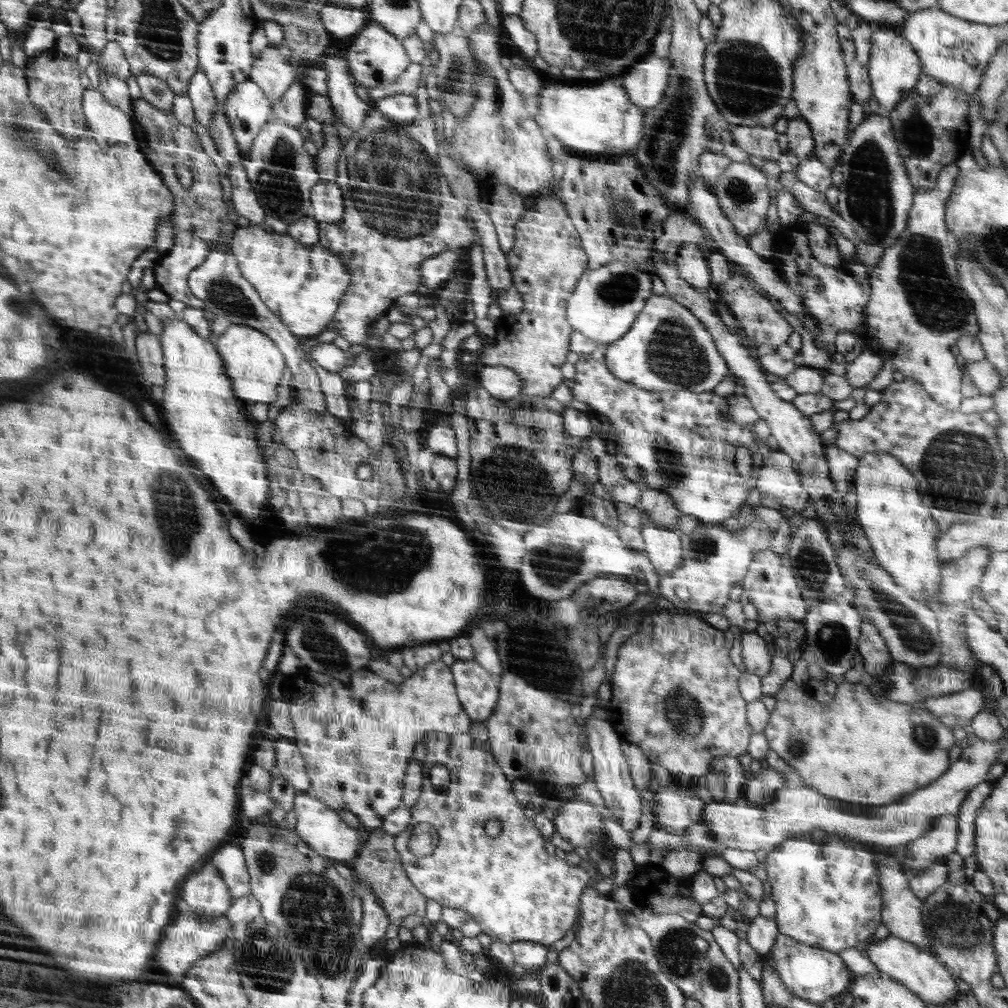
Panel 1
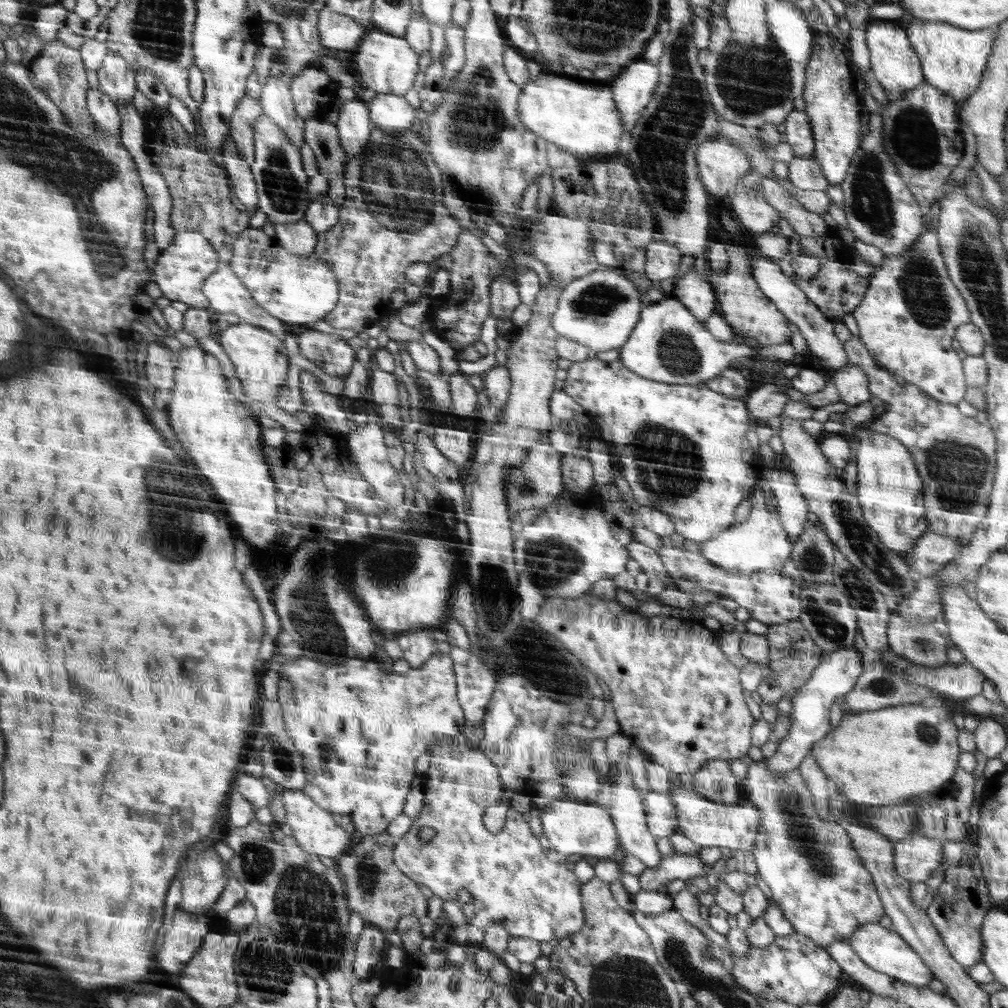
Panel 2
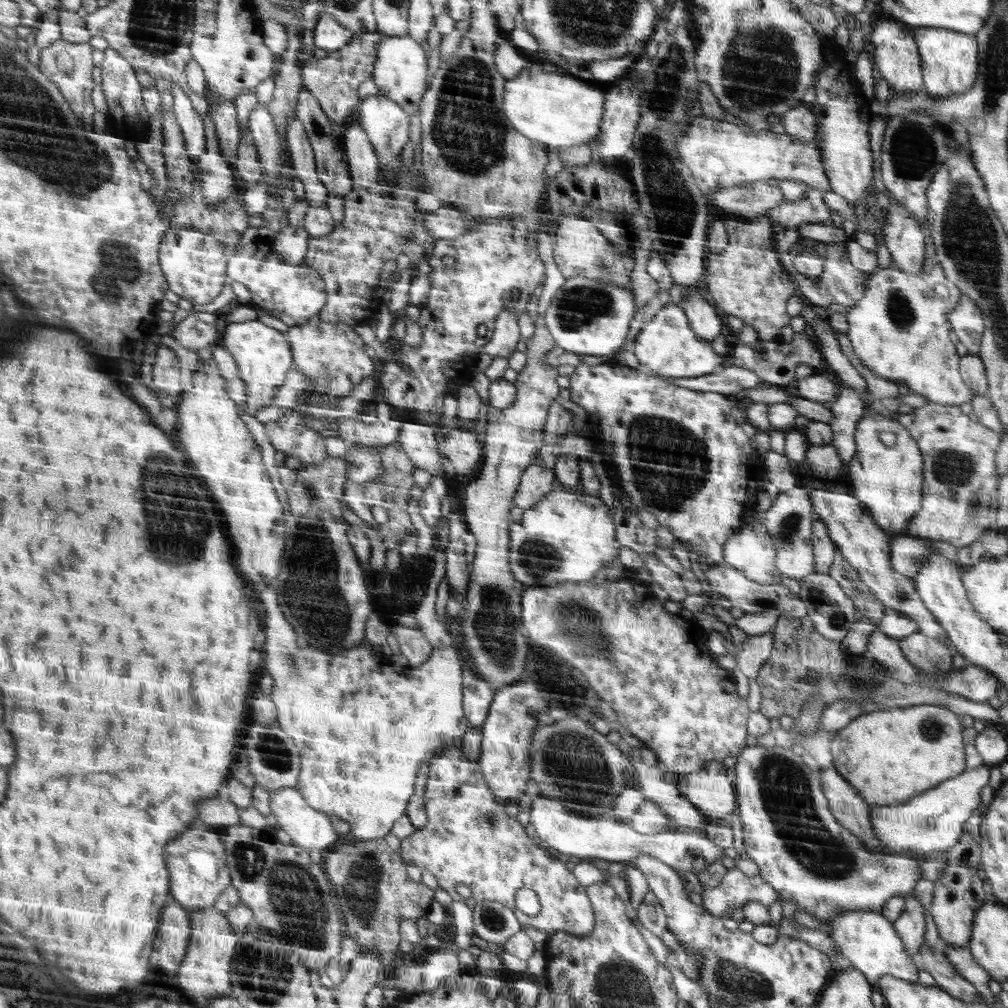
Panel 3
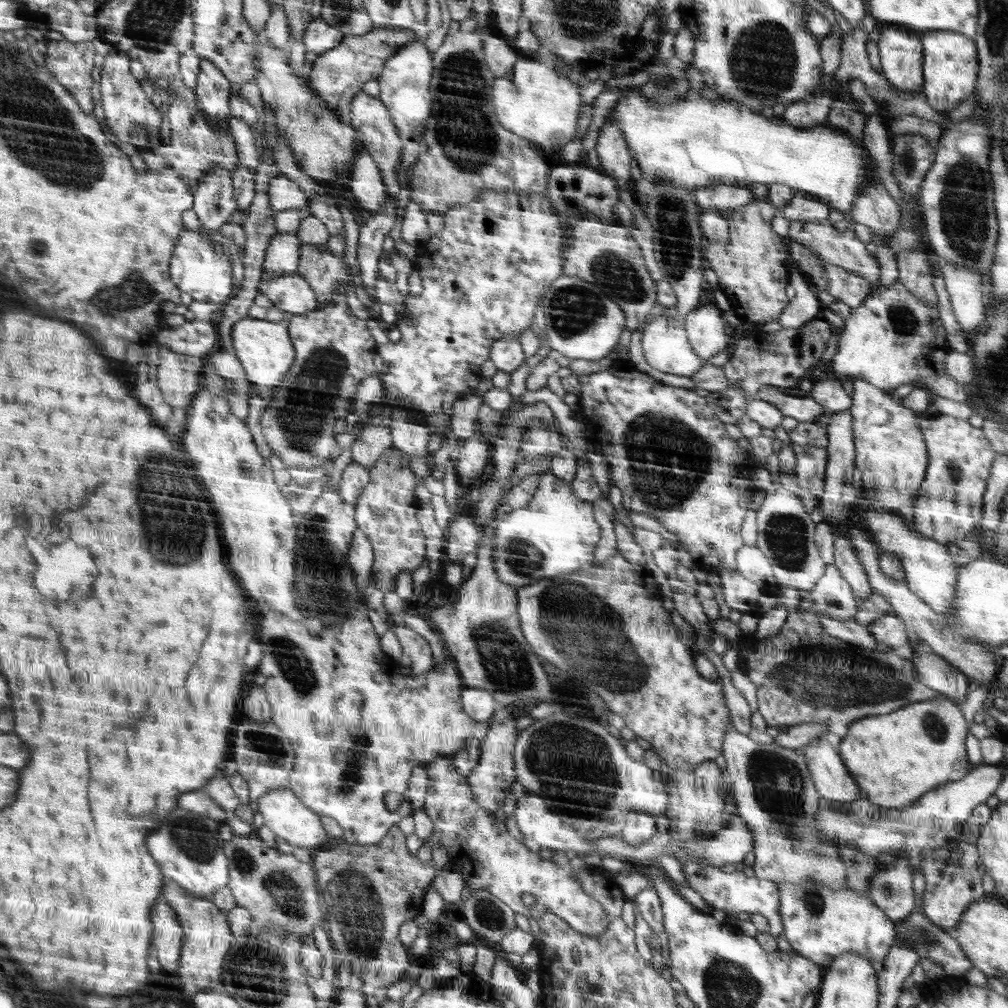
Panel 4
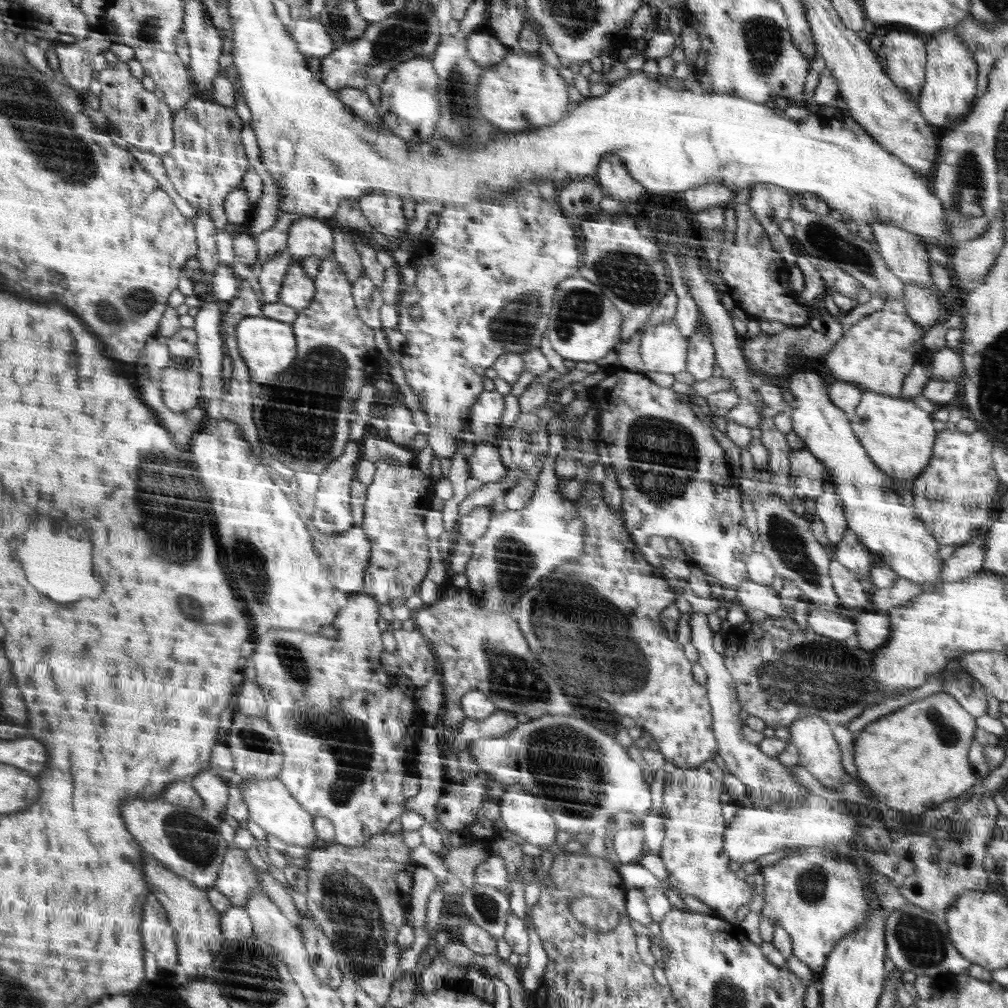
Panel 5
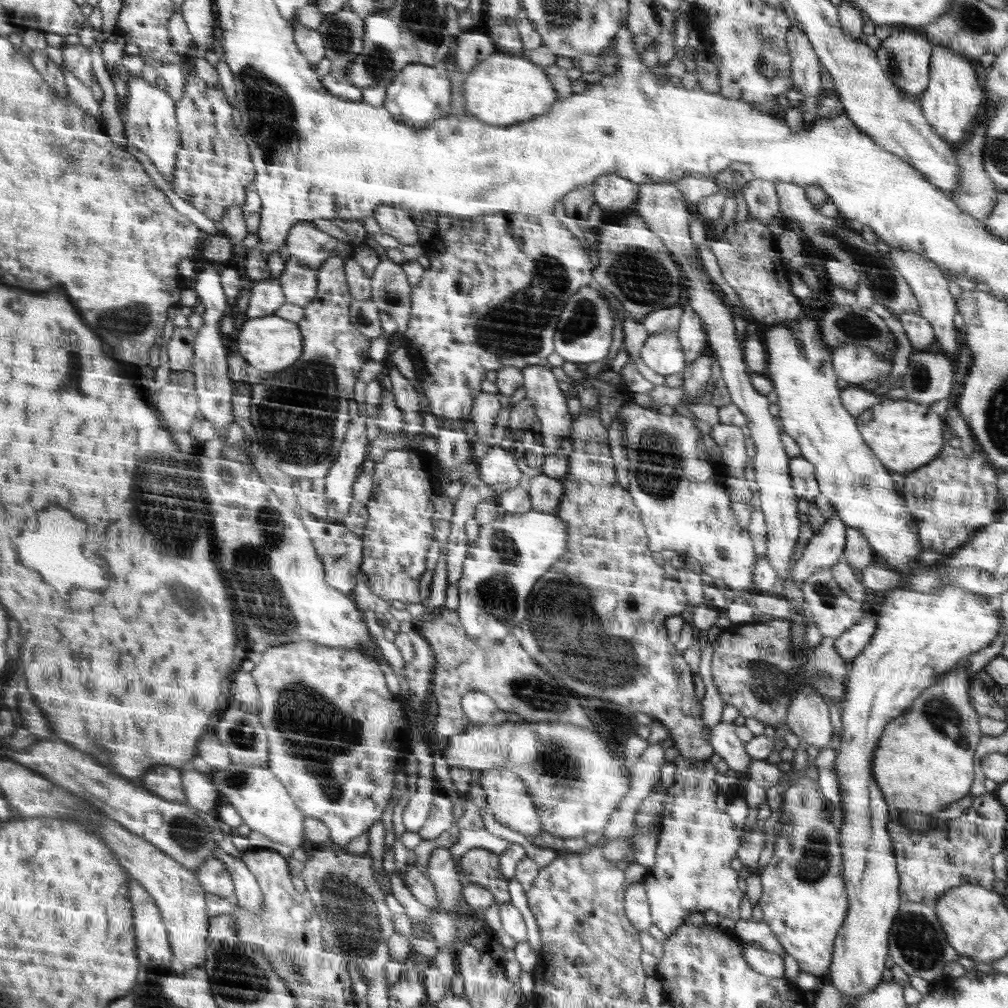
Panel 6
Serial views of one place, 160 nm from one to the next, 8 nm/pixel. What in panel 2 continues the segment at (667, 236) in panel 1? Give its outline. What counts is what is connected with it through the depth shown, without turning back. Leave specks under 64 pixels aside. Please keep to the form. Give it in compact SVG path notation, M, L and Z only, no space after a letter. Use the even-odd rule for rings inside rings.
M658 239L648 246L646 254L645 274L650 281L659 283L666 279L672 279L680 266L682 252L678 252L675 246L664 240Z

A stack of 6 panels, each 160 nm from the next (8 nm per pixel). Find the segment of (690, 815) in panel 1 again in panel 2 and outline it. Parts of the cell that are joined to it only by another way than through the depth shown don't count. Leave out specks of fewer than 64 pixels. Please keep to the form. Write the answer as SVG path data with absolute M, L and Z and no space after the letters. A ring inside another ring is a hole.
M650 791L645 794L644 801L649 831L655 838L669 837L680 830L677 810L668 792Z

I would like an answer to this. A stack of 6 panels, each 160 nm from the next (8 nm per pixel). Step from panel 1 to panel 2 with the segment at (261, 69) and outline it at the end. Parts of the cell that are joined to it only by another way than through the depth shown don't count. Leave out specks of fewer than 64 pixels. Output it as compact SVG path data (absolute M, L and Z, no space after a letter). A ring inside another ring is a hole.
M279 75L269 76L258 98L263 114L277 122L297 148L305 144L304 121L297 115L289 84Z

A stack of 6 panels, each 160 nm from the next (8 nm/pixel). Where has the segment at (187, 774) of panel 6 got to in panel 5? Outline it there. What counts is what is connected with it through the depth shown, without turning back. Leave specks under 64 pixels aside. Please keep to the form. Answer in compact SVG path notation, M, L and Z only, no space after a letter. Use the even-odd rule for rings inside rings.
M211 770L200 772L196 775L196 778L189 779L198 796L203 800L204 808L221 815L227 807L229 799L228 781L222 782L222 780L224 780L223 777Z

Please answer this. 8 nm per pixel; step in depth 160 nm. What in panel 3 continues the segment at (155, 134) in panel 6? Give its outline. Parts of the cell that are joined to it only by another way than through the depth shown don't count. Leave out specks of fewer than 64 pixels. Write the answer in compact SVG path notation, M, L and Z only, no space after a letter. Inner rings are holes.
M113 48L105 49L105 60L102 66L102 76L106 102L108 107L107 117L110 123L110 130L115 136L122 137L122 140L130 140L136 144L144 140L146 126L150 122L150 115L146 112L142 101L143 86L138 82L132 65Z

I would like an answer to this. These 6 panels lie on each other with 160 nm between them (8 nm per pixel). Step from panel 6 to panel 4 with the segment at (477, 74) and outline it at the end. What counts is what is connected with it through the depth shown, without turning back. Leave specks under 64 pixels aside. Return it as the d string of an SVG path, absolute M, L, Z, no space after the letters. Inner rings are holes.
M518 56L512 74L497 77L494 82L492 99L497 119L509 132L538 144L547 154L557 155L566 144L576 139L578 114L582 106L578 87L568 77L560 78L543 62Z

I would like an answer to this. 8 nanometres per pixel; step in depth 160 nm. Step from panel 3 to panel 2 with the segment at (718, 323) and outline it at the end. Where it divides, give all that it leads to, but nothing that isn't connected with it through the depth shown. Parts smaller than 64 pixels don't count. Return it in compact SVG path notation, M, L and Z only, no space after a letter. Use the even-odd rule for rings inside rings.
M694 269L688 270L674 282L671 296L681 301L703 323L718 308L717 298L707 275L700 275Z

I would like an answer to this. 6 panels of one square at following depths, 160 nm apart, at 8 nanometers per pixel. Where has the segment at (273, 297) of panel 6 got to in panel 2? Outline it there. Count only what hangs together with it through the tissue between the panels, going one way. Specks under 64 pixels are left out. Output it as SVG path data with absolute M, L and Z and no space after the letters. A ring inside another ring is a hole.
M304 220L289 225L278 223L274 225L275 236L282 248L288 252L309 255L313 254L317 246L317 232L311 224Z

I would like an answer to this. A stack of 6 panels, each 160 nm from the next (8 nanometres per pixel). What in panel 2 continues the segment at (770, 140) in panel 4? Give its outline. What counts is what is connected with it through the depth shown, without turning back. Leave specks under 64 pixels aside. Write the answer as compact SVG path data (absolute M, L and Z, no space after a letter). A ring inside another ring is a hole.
M722 134L698 146L697 165L702 181L710 195L722 201L728 198L742 176L749 175L752 167L748 155L736 148Z

